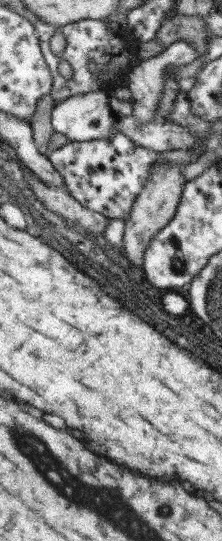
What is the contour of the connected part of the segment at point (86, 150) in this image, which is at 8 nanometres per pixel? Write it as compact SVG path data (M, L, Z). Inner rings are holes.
M122 132L112 134L108 140L90 140L90 142L66 142L62 148L48 152L46 158L52 162L56 172L64 178L66 192L76 198L84 208L100 212L108 220L128 220L132 204L142 192L148 178L158 168L168 166L186 166L200 158L200 152L194 150L170 150L154 152L150 148L136 146Z

